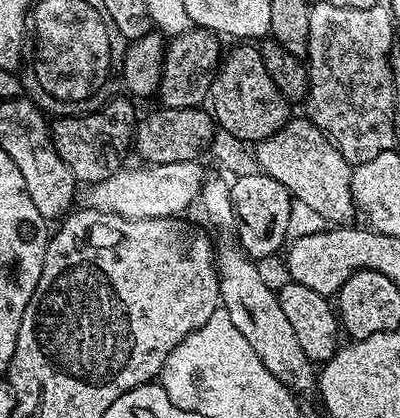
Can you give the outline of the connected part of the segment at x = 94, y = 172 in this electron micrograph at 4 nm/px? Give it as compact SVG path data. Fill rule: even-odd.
M114 96L113 100L94 113L83 113L79 117L59 117L52 122L55 151L59 151L59 159L71 167L78 182L92 183L107 179L126 164L125 152L130 152L139 114L133 110L134 102L128 96L121 96Z

